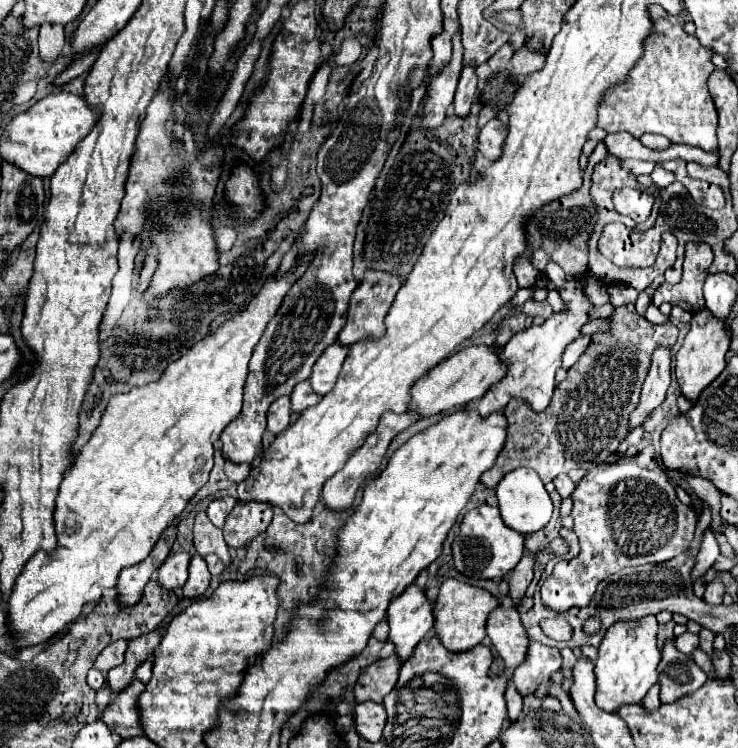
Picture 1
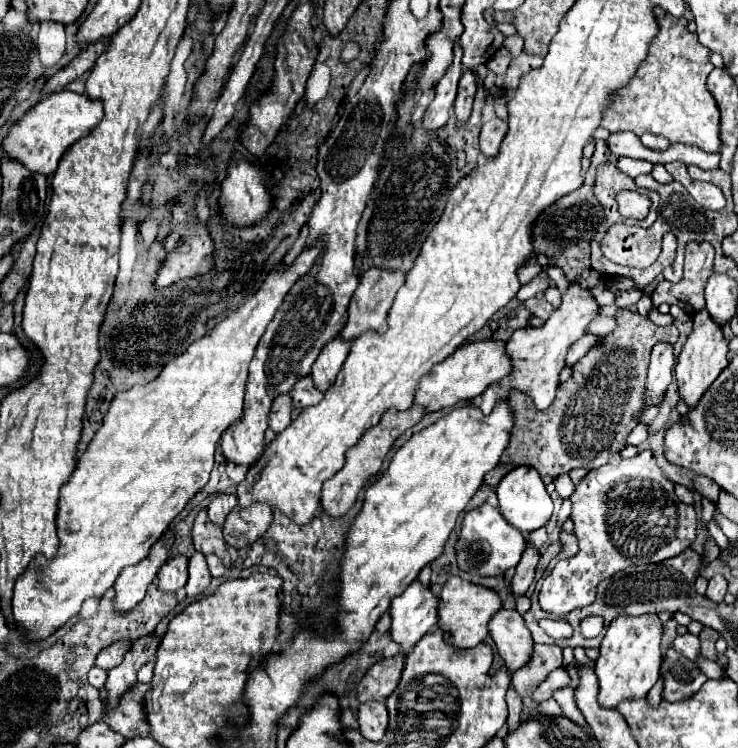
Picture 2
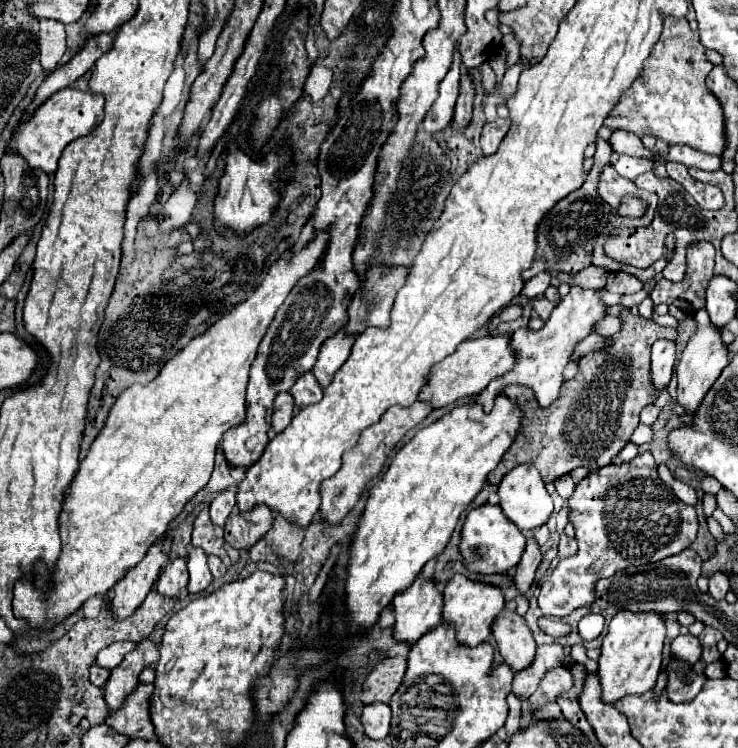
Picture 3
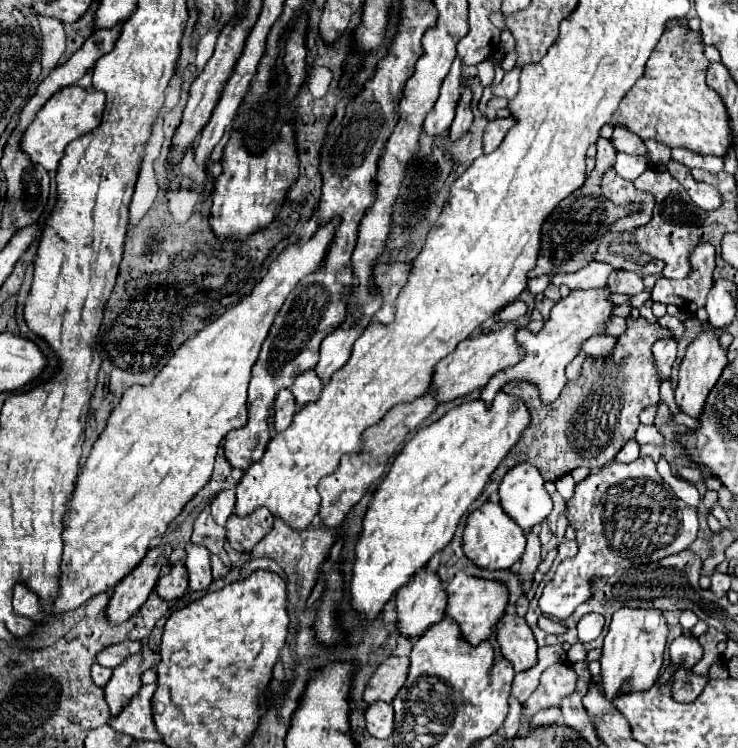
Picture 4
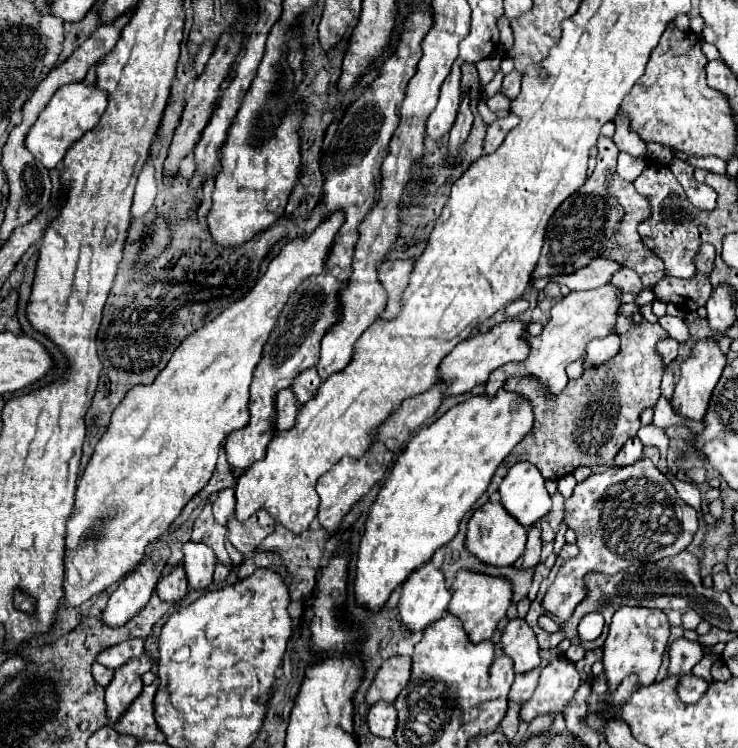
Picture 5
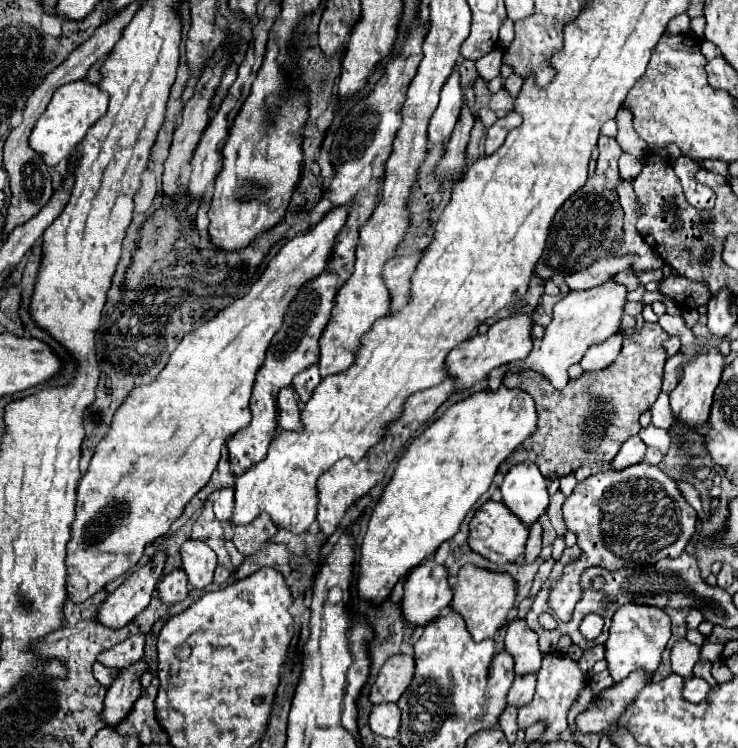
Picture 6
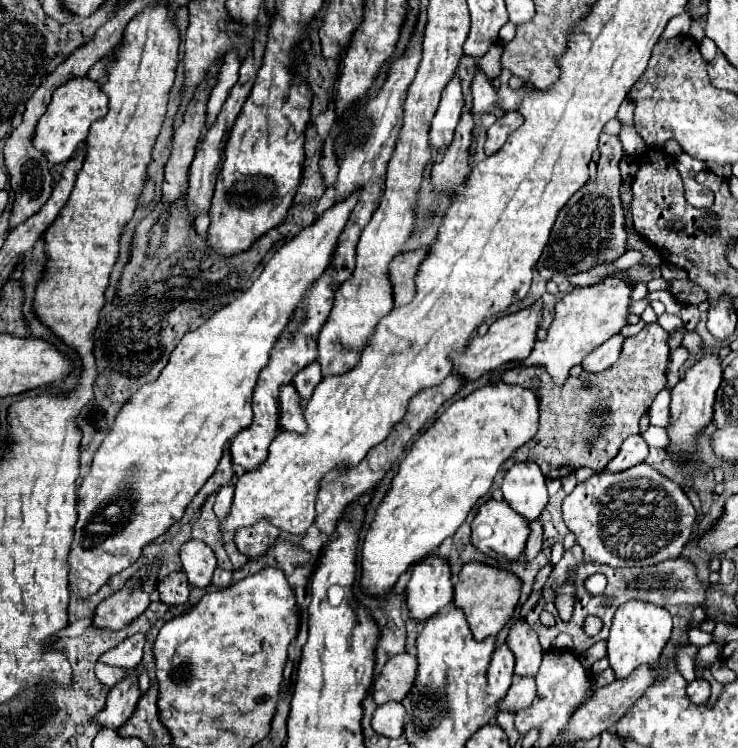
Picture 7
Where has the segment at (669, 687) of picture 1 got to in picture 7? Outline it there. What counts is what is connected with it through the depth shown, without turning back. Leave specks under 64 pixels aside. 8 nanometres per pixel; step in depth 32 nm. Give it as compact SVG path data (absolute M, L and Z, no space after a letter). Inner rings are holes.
M696 678L696 680L688 682L688 686L686 686L686 696L688 696L694 704L704 704L704 702L708 702L708 698L710 698L710 684L708 684L706 680L702 680L702 678Z

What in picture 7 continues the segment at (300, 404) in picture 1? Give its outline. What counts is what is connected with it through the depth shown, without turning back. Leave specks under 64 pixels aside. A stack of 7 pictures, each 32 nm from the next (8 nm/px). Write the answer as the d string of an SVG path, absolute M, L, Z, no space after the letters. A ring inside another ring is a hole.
M314 362L312 366L308 366L308 368L304 368L304 370L300 370L300 372L296 374L294 380L292 380L292 384L294 384L294 388L298 390L298 394L300 394L302 400L310 400L314 388L320 384L320 380L322 380L320 364Z

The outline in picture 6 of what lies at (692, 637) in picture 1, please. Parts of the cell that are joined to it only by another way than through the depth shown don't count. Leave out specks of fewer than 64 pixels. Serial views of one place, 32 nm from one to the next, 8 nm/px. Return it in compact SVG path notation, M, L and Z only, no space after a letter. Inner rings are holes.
M688 640L674 642L670 658L672 658L672 672L690 678L694 664L700 660L700 646L690 644Z

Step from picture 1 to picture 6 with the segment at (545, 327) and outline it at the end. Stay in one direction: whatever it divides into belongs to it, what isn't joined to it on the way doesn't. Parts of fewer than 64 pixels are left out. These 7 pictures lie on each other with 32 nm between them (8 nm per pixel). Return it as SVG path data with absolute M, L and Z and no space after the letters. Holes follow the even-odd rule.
M608 280L602 286L590 288L590 290L578 290L570 292L562 300L554 304L552 310L552 322L546 326L542 338L532 338L532 352L526 360L522 362L510 362L506 366L500 366L490 372L488 376L488 390L496 392L502 386L502 380L506 374L512 372L524 372L524 370L534 370L542 374L544 378L550 380L550 384L556 390L562 390L564 384L568 384L568 366L576 364L582 360L590 344L602 342L608 336L616 334L620 328L620 318L624 314L624 304L626 304L626 288L616 284L614 280Z

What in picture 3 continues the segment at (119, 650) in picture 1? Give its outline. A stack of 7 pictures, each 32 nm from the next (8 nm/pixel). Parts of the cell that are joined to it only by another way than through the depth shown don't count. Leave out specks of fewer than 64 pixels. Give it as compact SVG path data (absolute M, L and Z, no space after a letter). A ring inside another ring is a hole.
M114 642L114 644L110 644L108 648L104 648L104 650L98 654L96 664L102 666L102 668L112 670L112 668L116 668L116 666L124 660L124 656L126 656L128 652L132 652L132 648L136 648L134 642Z

